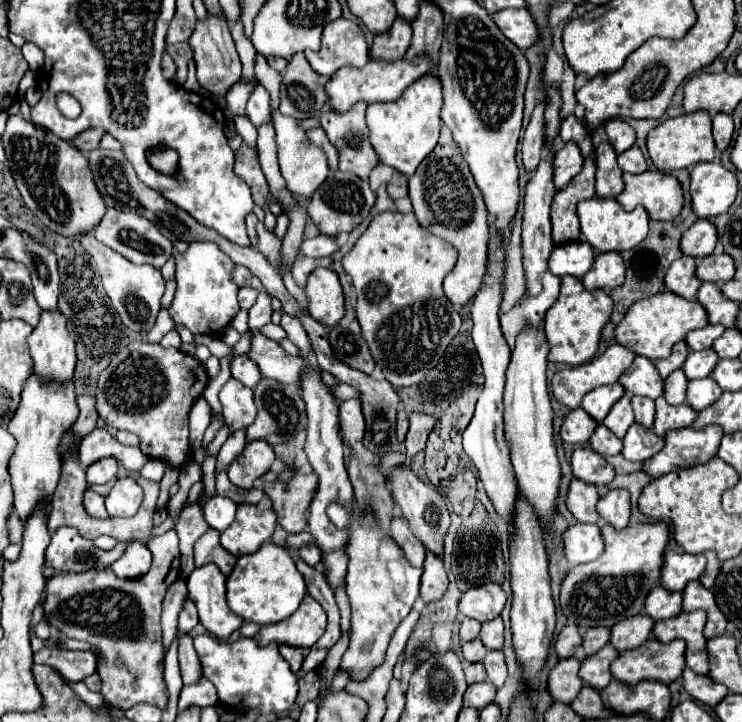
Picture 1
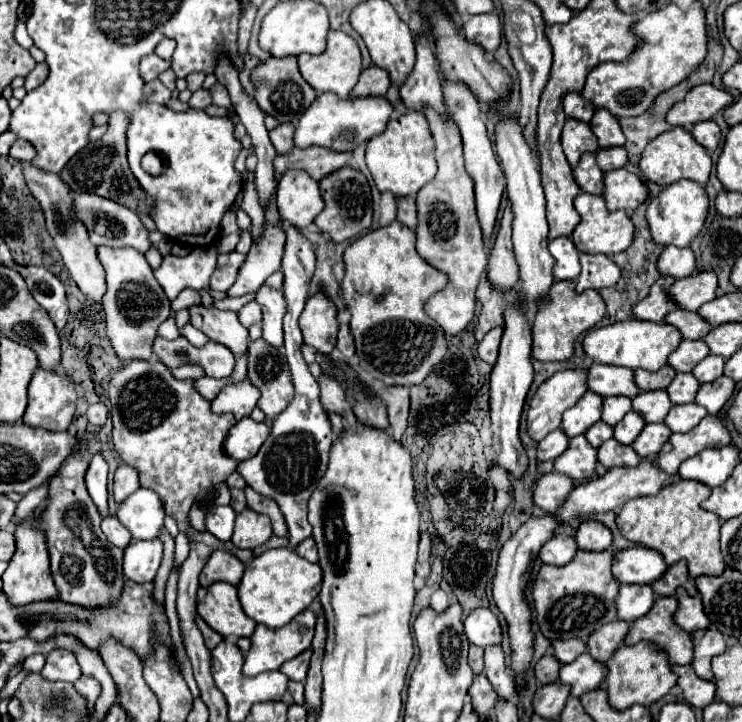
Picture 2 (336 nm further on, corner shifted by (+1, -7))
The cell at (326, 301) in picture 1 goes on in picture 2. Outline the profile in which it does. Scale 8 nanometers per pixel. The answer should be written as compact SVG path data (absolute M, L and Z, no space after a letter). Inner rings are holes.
M310 296L298 320L304 344L312 346L320 354L330 354L336 346L338 322L336 306L326 296Z

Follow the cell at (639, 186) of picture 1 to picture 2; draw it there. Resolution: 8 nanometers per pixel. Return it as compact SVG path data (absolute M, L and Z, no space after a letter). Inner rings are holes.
M618 168L618 170L604 174L604 194L602 196L606 200L608 210L632 212L646 200L648 190L636 174L624 168Z

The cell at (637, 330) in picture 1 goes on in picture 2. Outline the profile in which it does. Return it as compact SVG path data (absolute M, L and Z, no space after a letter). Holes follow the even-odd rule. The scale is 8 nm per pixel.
M624 320L616 322L604 328L596 328L586 334L582 348L586 356L590 356L594 362L600 364L614 364L614 366L626 366L626 368L644 368L648 372L656 372L666 364L666 358L672 350L678 348L682 342L682 336L676 328L668 324L656 324L656 322L642 322L642 320Z

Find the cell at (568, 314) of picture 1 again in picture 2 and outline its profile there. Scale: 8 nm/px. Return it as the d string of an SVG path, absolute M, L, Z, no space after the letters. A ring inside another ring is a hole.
M556 280L548 290L548 304L540 304L536 320L532 324L534 344L532 344L532 358L540 362L560 362L568 360L574 354L574 340L596 326L606 312L604 300L596 290L584 290L576 294L572 280Z

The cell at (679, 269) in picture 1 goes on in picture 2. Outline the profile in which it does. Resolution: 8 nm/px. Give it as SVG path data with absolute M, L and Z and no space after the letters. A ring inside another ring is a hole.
M660 276L652 284L648 296L634 306L632 310L634 318L648 320L648 322L662 322L672 306L672 300L668 296L668 288L672 286L672 282L674 282L672 276Z

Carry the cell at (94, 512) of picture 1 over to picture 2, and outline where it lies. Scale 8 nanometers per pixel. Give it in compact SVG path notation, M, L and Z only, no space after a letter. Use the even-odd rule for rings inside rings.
M108 516L108 518L102 520L102 532L104 532L106 538L108 538L114 546L118 546L118 548L126 548L126 546L132 542L132 536L130 536L128 528L124 528L124 526L120 524L120 520L114 518L114 516Z

